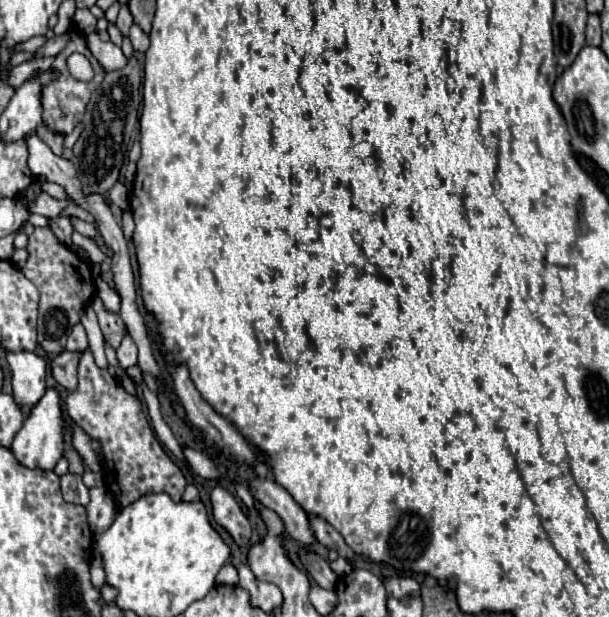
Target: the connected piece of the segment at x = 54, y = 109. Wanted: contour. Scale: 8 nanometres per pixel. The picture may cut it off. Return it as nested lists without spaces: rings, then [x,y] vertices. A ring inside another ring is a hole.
[[[72,26],[72,38],[70,38],[66,50],[62,50],[62,52],[56,56],[52,68],[60,72],[60,78],[54,80],[54,82],[50,82],[50,84],[42,90],[42,108],[44,108],[42,118],[44,118],[44,124],[46,124],[50,130],[60,132],[60,134],[70,134],[72,128],[74,128],[78,122],[82,122],[82,118],[84,118],[84,108],[86,108],[86,104],[88,104],[92,92],[96,92],[96,88],[98,88],[98,86],[102,84],[102,80],[104,80],[104,70],[100,68],[98,60],[96,60],[96,58],[90,54],[90,50],[86,48],[84,34],[82,34],[76,26]],[[74,52],[80,52],[80,54],[84,54],[84,56],[90,60],[90,64],[92,64],[92,68],[94,68],[94,78],[92,78],[90,82],[80,82],[80,80],[72,78],[72,74],[68,72],[66,60],[68,60],[68,56],[74,54]]]

